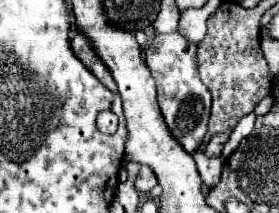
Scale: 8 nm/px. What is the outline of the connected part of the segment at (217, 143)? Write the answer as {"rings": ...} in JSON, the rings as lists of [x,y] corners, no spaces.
{"rings":[[[230,133],[214,135],[214,137],[208,141],[208,145],[204,147],[204,155],[206,155],[206,157],[220,157],[220,151],[222,151],[224,143],[228,141],[228,137],[230,137]]]}

